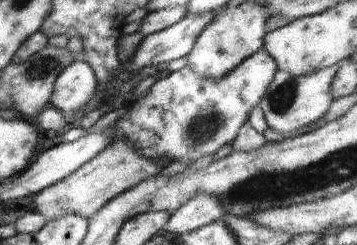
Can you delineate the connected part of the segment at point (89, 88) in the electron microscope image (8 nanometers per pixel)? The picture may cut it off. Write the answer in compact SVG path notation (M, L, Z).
M77 59L55 80L50 105L73 120L94 96L98 84L91 66L84 59Z

